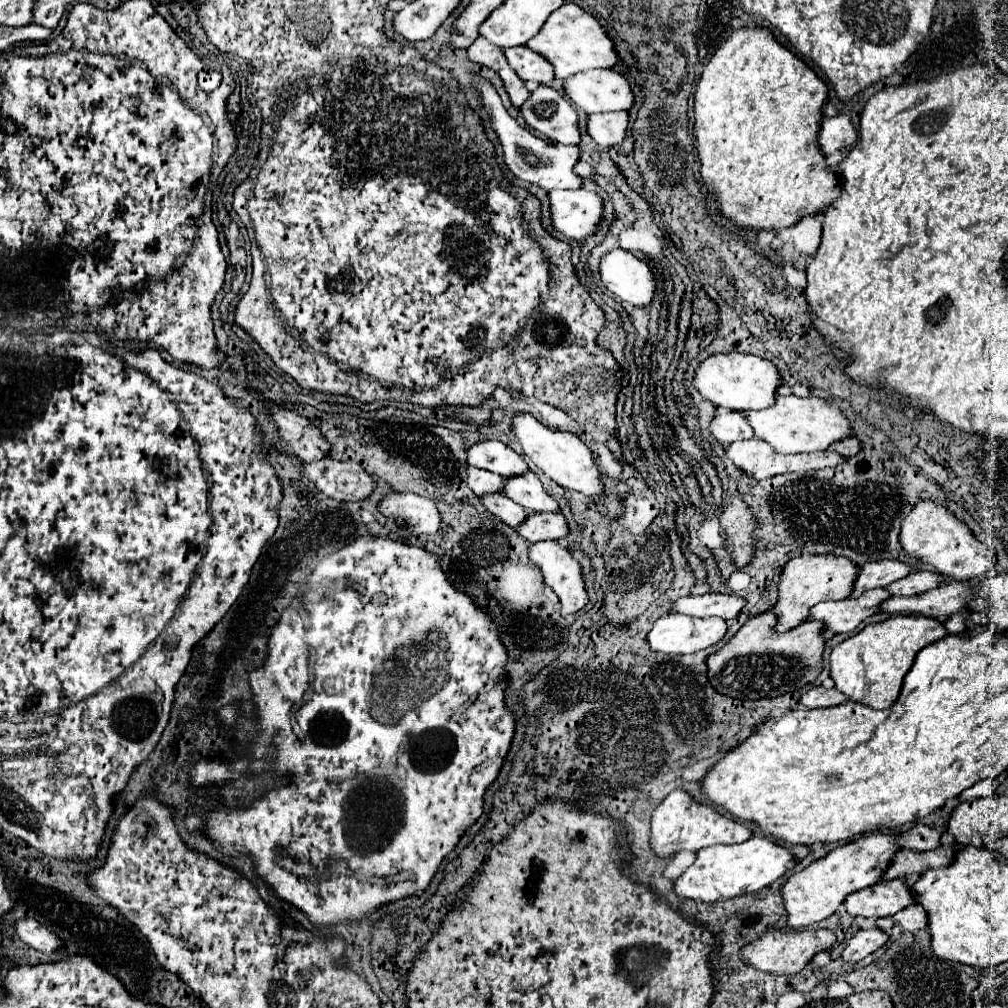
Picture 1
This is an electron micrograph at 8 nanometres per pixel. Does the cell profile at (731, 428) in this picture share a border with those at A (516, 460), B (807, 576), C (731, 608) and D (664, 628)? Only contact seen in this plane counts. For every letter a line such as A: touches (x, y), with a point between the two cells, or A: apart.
A: apart
B: apart
C: apart
D: apart

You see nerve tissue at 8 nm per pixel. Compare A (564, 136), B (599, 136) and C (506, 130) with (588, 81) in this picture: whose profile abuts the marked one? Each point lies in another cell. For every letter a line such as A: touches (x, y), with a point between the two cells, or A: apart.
A: touches (567, 100)
B: touches (607, 111)
C: apart

